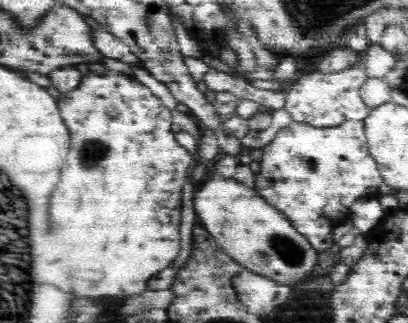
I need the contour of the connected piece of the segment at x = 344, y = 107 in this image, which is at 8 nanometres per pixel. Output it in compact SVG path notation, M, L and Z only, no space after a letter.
M352 66L346 70L320 71L302 75L285 90L282 108L290 114L294 122L316 128L341 125L346 121L361 121L369 111L369 106L359 93L360 85L365 81L364 66Z

